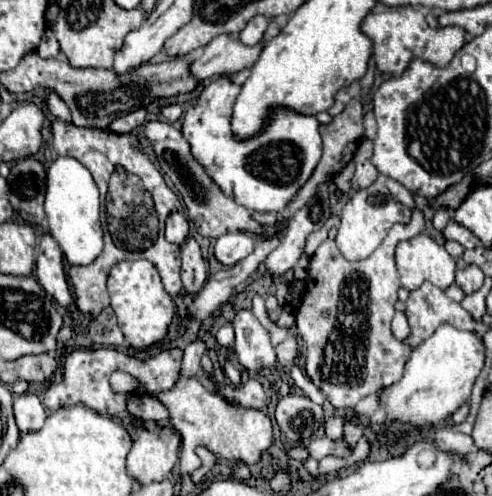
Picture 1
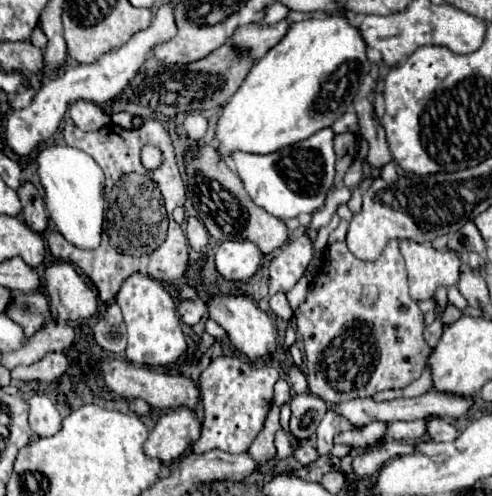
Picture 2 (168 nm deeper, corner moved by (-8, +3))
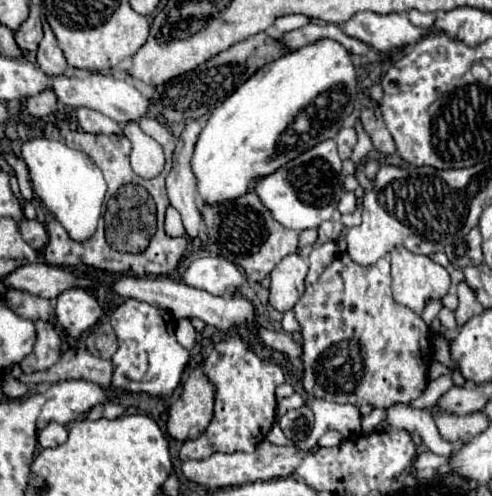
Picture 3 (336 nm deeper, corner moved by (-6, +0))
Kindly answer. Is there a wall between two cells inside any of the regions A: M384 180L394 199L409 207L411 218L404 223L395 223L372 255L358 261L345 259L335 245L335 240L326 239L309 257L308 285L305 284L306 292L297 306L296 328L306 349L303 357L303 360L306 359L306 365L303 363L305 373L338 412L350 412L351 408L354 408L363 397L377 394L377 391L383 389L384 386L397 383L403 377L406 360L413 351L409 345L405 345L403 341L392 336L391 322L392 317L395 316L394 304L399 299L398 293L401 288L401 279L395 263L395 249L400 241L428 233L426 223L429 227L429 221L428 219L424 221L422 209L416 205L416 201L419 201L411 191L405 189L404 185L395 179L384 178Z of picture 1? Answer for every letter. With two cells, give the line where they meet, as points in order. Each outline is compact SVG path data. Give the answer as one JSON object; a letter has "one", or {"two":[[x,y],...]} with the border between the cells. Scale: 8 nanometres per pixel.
{"A":"one"}

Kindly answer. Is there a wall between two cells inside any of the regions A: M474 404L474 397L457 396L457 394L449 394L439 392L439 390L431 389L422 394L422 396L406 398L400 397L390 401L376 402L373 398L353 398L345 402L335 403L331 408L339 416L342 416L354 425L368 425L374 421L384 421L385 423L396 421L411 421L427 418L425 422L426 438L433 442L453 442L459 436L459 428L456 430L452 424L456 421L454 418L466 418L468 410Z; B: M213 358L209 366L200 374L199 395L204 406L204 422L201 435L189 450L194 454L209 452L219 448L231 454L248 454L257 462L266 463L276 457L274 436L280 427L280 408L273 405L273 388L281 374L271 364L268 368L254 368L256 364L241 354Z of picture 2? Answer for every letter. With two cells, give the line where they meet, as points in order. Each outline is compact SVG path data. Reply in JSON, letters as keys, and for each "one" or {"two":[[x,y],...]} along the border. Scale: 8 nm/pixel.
{"A":{"two":[[426,417],[435,414],[438,417],[452,420]]},"B":{"two":[[272,404],[265,417],[264,425],[251,442],[248,450]]}}

